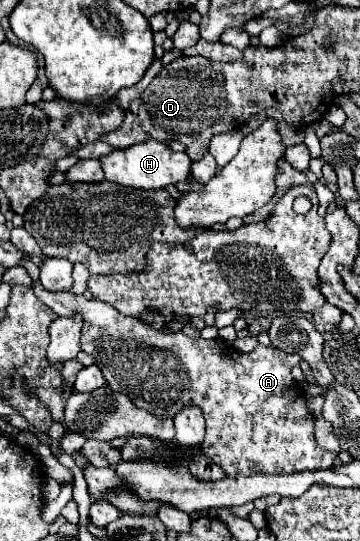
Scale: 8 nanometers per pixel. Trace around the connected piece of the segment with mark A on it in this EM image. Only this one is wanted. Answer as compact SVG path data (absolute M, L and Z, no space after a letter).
M41 282L33 284L33 290L35 290L35 296L41 298L43 304L47 304L57 316L75 316L79 314L83 318L83 330L81 330L81 350L85 354L91 354L95 358L95 364L99 366L99 370L103 372L105 380L107 380L107 386L113 390L113 392L121 392L125 396L131 398L133 404L137 404L139 408L143 410L149 410L151 414L159 416L159 418L175 418L177 412L181 412L185 406L197 406L205 420L207 420L207 434L205 434L205 442L201 446L201 452L211 458L215 464L219 464L227 476L251 476L251 474L293 474L293 472L303 472L303 470L321 470L321 468L331 468L333 466L333 460L337 458L337 454L333 452L327 452L323 448L317 446L315 442L315 430L313 430L313 416L311 412L307 410L307 400L305 400L305 394L301 394L301 388L297 386L297 382L293 380L291 376L291 368L295 364L301 362L301 356L299 354L285 354L283 350L277 350L277 348L269 348L269 346L257 346L253 352L249 354L237 354L237 350L231 350L231 346L221 340L221 338L215 338L215 340L203 340L203 338L189 338L187 334L183 332L165 332L165 330L157 330L153 326L149 326L147 322L143 322L141 318L131 318L131 316L123 316L121 312L117 312L113 306L109 306L107 302L101 302L101 300L89 300L85 296L77 296L73 292L47 292Z

